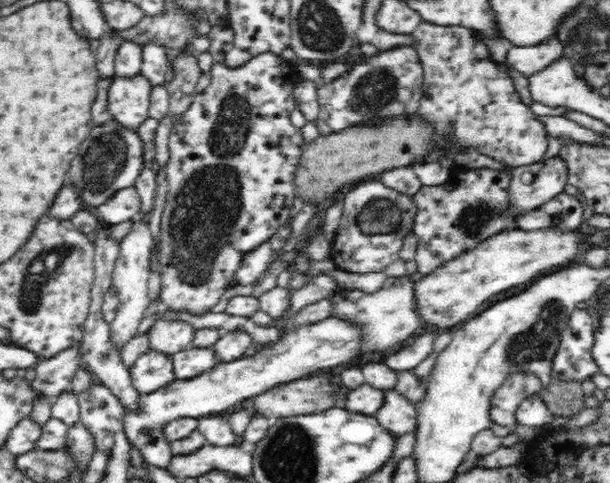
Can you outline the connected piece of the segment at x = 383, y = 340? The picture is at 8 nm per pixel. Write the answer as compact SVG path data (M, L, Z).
M407 276L388 278L385 285L375 293L365 293L361 290L338 288L333 294L336 303L334 313L342 317L352 317L364 325L363 352L376 350L380 356L387 353L387 349L407 339L419 329L424 322L417 299L416 284Z

